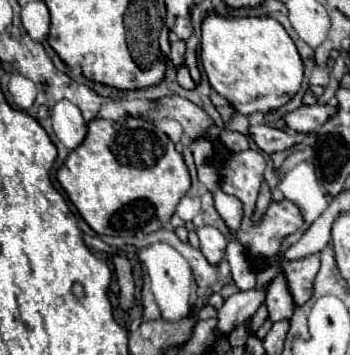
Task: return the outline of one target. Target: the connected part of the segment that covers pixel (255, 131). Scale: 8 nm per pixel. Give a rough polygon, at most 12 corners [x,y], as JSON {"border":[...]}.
{"border":[[249,126],[249,136],[267,154],[287,150],[307,134],[273,126]]}

